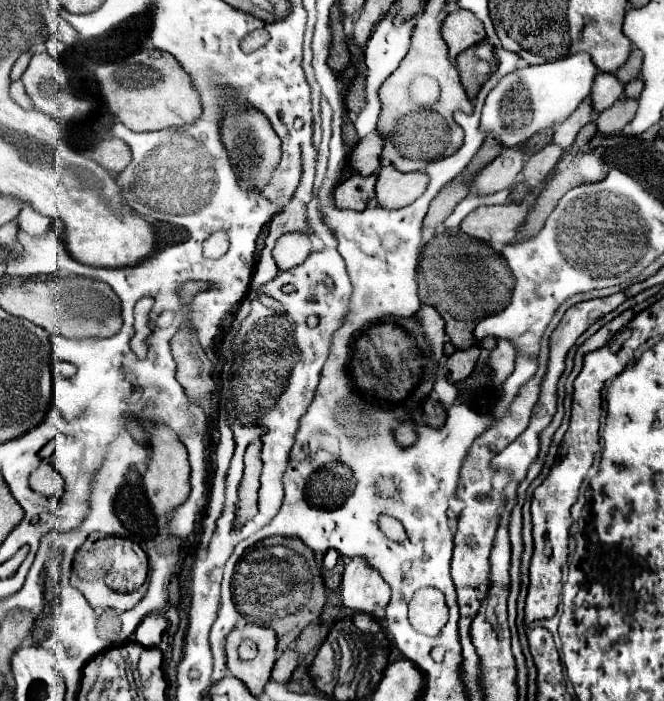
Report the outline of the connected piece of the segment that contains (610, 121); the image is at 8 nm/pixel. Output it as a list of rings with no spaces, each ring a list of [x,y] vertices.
[[[619,99],[617,103],[613,103],[609,109],[601,111],[595,119],[597,131],[603,135],[611,135],[621,131],[633,117],[637,111],[637,101],[635,99]]]

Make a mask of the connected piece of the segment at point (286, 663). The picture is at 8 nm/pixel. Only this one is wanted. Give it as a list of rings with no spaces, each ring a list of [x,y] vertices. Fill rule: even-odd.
[[[287,649],[287,651],[275,661],[275,667],[273,667],[273,673],[271,673],[273,681],[277,681],[277,683],[287,683],[289,677],[291,677],[291,673],[293,673],[293,669],[295,669],[295,665],[297,665],[297,659],[299,659],[299,655],[297,655],[293,649]]]

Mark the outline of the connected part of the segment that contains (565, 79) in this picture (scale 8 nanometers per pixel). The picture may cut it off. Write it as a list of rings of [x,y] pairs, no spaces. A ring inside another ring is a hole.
[[[575,53],[559,61],[523,67],[505,75],[487,95],[481,113],[481,131],[499,139],[507,149],[525,143],[529,137],[555,127],[567,119],[583,99],[589,97],[597,67],[587,53]]]

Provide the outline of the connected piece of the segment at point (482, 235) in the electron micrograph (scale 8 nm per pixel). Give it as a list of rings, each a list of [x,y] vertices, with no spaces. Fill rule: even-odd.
[[[529,201],[515,205],[493,205],[479,207],[469,213],[461,223],[461,233],[471,235],[475,239],[483,239],[489,245],[507,245],[515,239],[515,229],[529,211]]]

